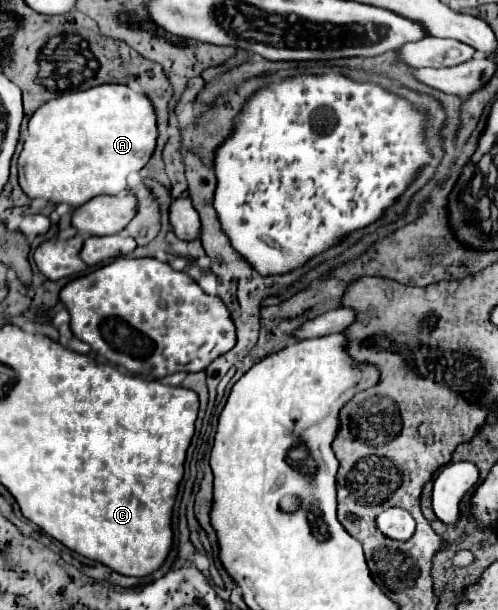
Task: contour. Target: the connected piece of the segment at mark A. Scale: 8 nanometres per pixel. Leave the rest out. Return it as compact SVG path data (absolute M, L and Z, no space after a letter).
M96 85L88 91L64 95L36 109L28 121L28 137L18 157L18 179L32 199L42 197L54 203L80 207L98 195L118 195L126 189L126 177L140 171L152 157L158 141L158 119L146 93L136 93L128 85Z

